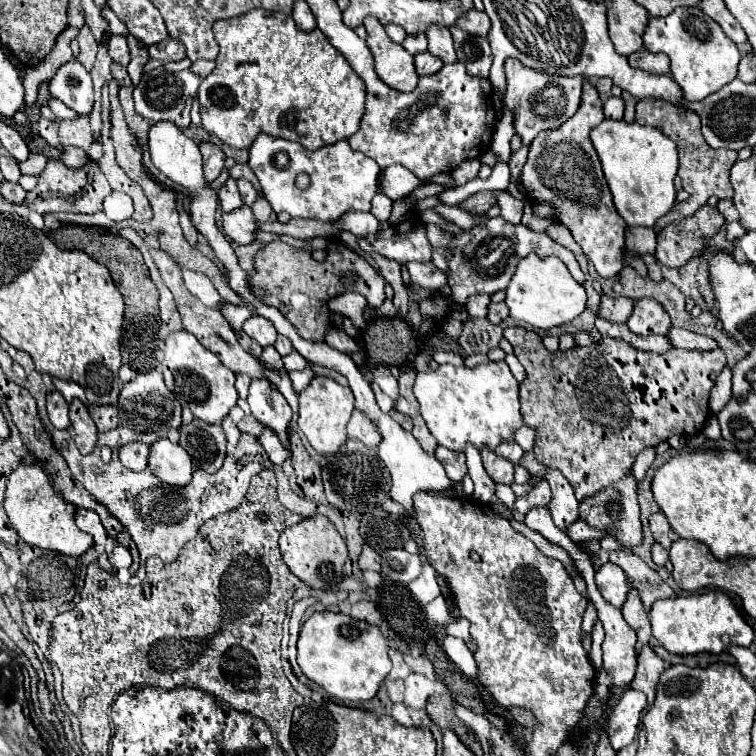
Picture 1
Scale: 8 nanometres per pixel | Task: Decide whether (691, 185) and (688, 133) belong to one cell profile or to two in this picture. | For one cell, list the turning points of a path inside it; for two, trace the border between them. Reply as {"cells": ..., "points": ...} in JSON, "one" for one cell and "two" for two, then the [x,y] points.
{"cells":"one","points":[[686,160]]}

